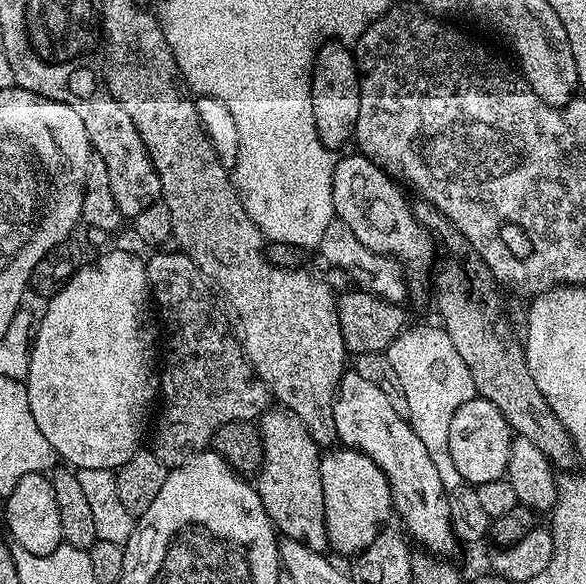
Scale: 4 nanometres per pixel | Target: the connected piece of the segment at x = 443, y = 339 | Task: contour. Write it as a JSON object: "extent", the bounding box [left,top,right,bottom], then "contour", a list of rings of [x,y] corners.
{"extent":[384,325,475,491],"contour":[[[410,325],[386,348],[384,354],[403,384],[410,412],[409,427],[419,440],[423,440],[423,448],[427,448],[446,491],[456,490],[462,485],[462,480],[447,448],[447,432],[451,432],[451,416],[455,416],[457,409],[475,396],[467,364],[463,364],[459,352],[455,352],[455,344],[451,344],[448,332],[444,328],[437,327],[436,330],[433,326]]]}

